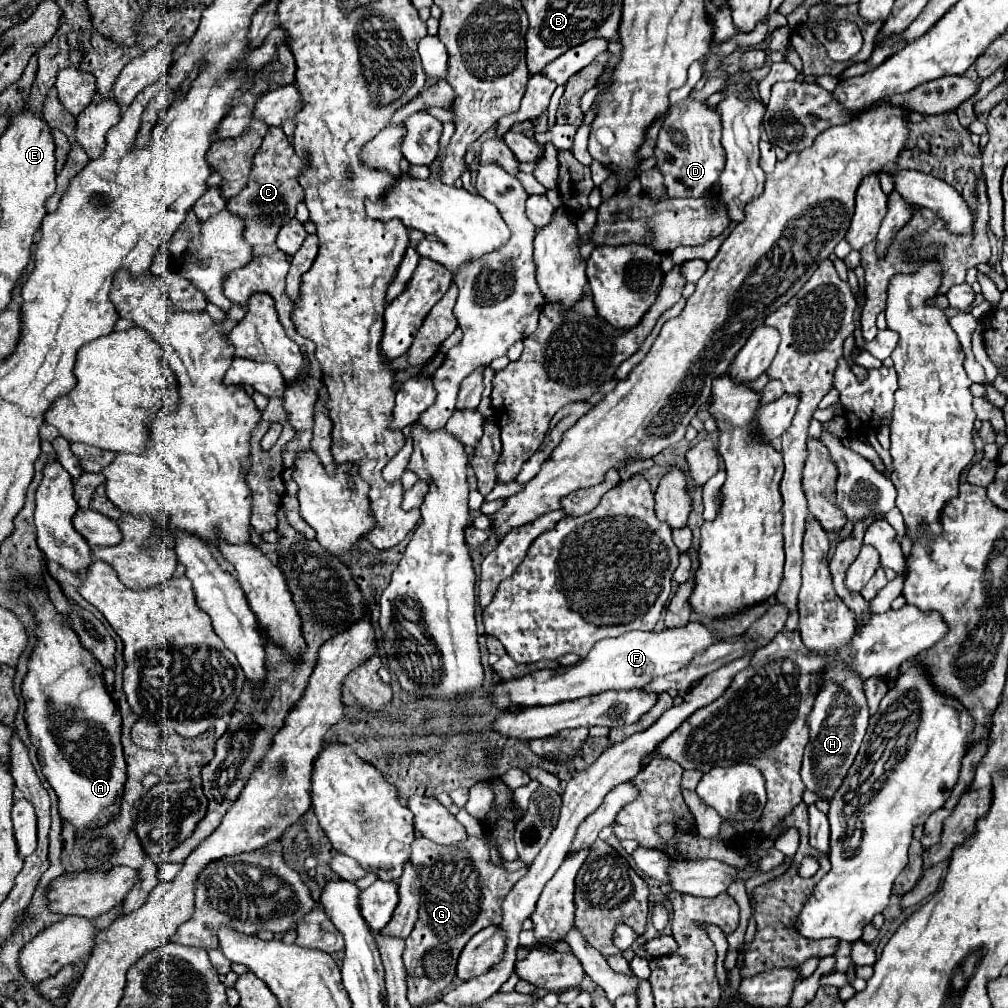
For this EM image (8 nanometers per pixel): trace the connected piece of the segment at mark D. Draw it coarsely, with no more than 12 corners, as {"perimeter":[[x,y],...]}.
{"perimeter":[[673,104],[655,158],[669,198],[707,194],[725,166],[721,118]]}

